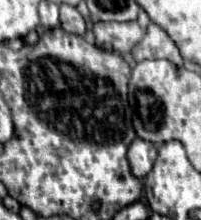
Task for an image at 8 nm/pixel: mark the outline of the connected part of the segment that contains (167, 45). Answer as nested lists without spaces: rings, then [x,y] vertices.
[[[149,23],[147,33],[137,47],[133,47],[133,59],[145,61],[145,59],[167,59],[175,63],[177,67],[183,67],[183,59],[179,55],[177,45],[171,41],[171,37],[155,23]]]

